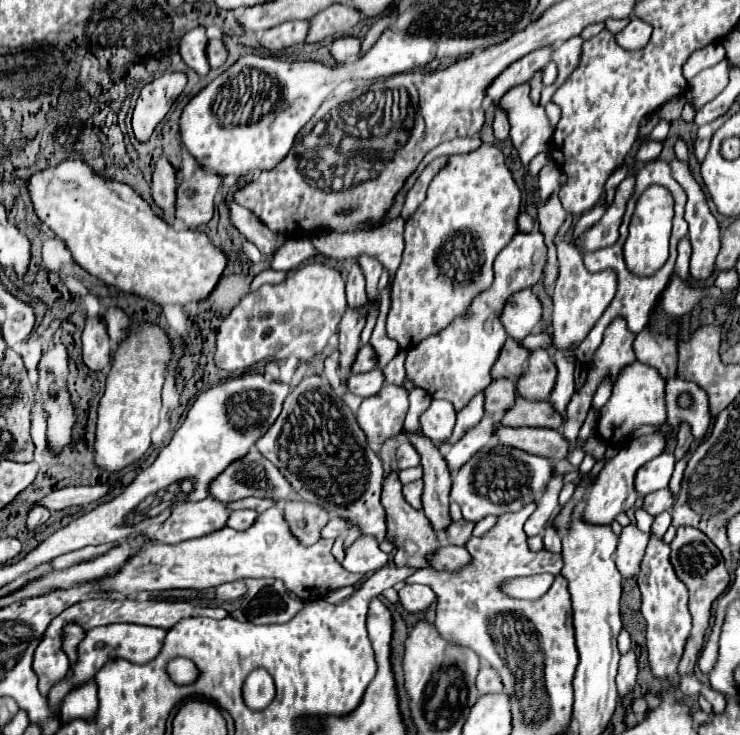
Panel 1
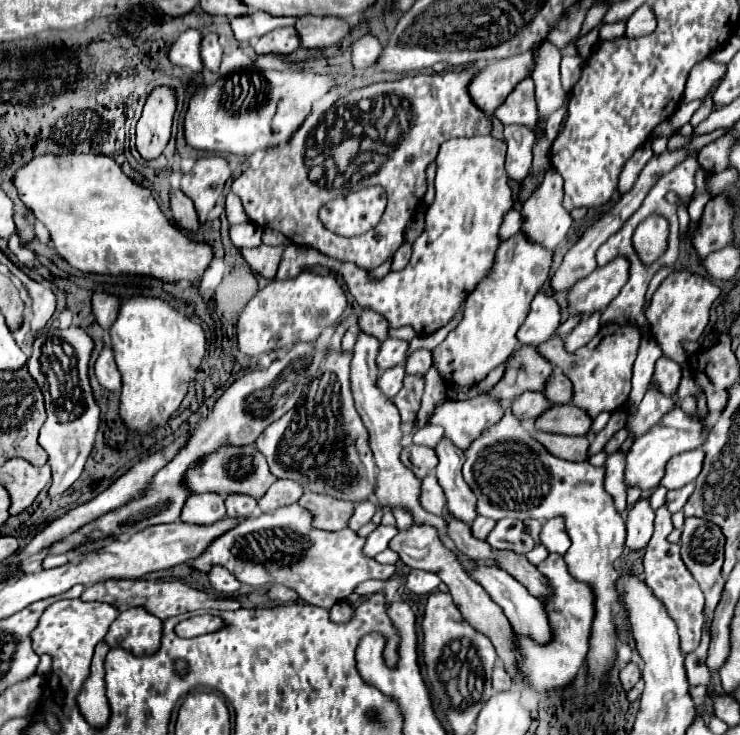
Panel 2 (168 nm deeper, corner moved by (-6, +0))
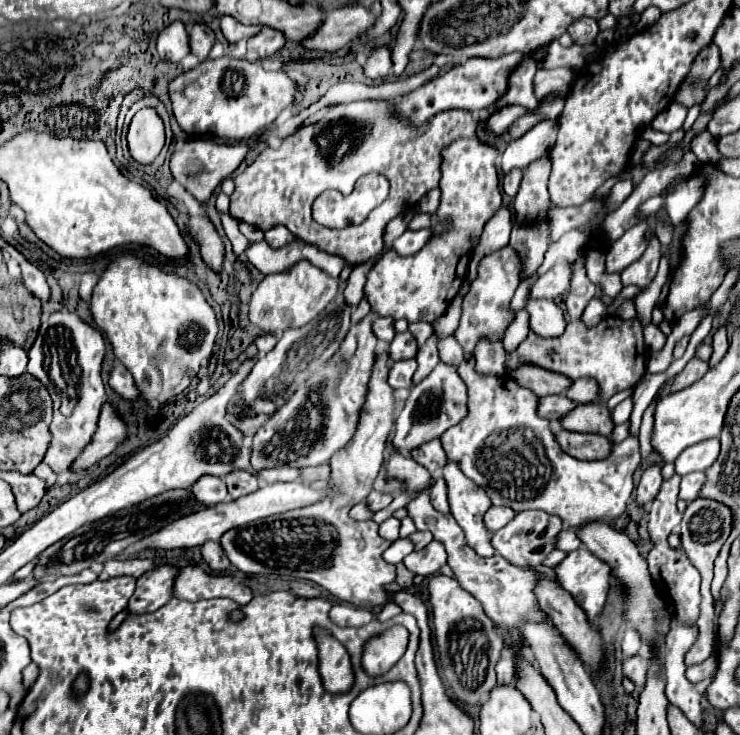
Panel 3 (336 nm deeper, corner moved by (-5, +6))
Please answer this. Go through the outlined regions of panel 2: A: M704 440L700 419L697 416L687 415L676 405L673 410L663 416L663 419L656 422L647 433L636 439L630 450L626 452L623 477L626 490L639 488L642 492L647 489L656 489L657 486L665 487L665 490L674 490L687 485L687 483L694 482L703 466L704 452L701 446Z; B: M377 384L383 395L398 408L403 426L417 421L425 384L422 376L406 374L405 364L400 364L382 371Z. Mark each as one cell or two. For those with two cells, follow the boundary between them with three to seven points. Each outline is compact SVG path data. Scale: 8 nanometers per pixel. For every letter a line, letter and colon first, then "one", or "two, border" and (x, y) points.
A: two, border (700, 447), (675, 454), (665, 464), (661, 480), (658, 483), (659, 485)
B: two, border (406, 374), (402, 378), (400, 389), (389, 399)

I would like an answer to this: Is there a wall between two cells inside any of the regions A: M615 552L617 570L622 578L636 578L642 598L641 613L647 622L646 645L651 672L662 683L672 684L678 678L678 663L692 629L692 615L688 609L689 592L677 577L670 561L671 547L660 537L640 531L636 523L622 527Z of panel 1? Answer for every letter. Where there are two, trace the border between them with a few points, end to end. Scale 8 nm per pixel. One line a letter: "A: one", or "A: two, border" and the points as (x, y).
A: two, border (650, 534), (642, 556), (636, 577)

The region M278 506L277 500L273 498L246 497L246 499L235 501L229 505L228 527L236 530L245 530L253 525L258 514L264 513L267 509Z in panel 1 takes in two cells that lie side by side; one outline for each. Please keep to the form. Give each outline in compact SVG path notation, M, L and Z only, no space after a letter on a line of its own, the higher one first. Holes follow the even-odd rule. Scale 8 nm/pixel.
M246 497L246 499L235 501L229 505L229 510L251 509L257 514L264 513L267 509L278 506L277 500L273 498Z
M251 509L230 510L226 525L239 531L245 530L253 525L253 522L257 517L258 514L256 511Z

